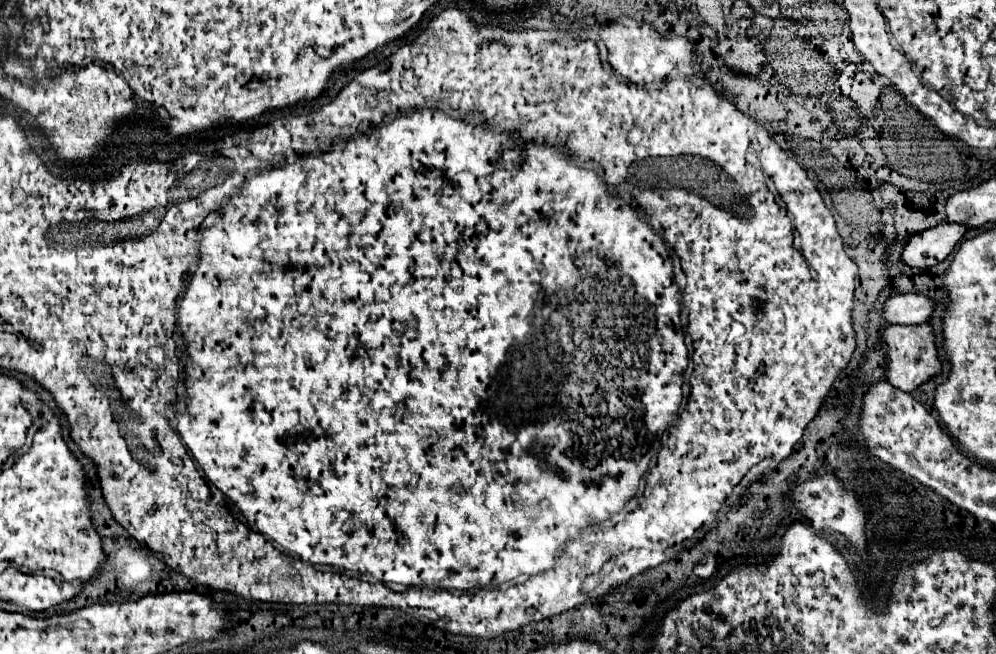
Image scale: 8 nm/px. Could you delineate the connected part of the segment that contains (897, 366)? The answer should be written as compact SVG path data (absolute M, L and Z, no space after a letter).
M929 322L923 324L913 324L913 326L889 326L883 332L883 342L887 346L887 380L895 388L903 392L913 392L917 386L923 382L935 378L941 374L941 360L937 356L937 344L935 344L935 334Z

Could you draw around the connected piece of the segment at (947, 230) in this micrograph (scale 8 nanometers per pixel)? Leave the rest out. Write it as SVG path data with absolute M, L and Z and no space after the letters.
M941 224L909 238L903 248L903 262L911 268L931 268L943 262L955 244L969 230L965 224Z

